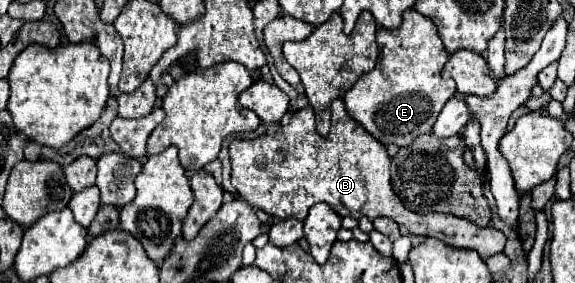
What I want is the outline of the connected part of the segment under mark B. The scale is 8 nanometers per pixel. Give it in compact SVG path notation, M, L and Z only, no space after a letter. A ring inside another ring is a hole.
M341 98L333 102L331 132L327 138L315 134L313 108L307 106L295 114L295 122L281 126L271 136L233 140L229 144L229 156L233 166L231 184L237 194L251 206L261 208L279 220L303 220L313 204L325 202L339 216L353 216L357 220L361 216L369 216L371 220L387 216L407 228L413 236L437 238L453 248L477 250L483 260L505 248L505 234L491 226L477 228L469 220L443 212L418 214L407 210L391 186L391 158L387 148L349 118Z

